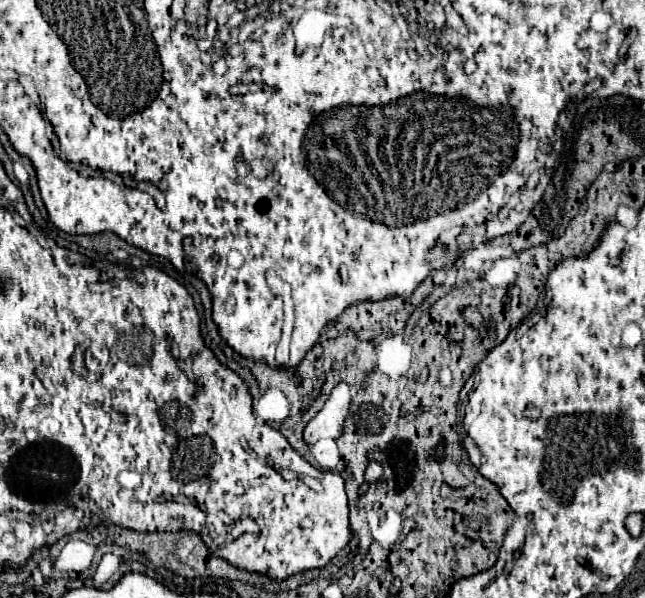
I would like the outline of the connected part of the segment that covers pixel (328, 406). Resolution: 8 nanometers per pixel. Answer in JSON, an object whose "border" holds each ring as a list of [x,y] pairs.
{"border":[[[343,382],[337,384],[319,414],[307,424],[303,432],[305,442],[315,444],[321,438],[339,438],[343,434],[343,422],[349,414],[351,398],[351,386]]]}

